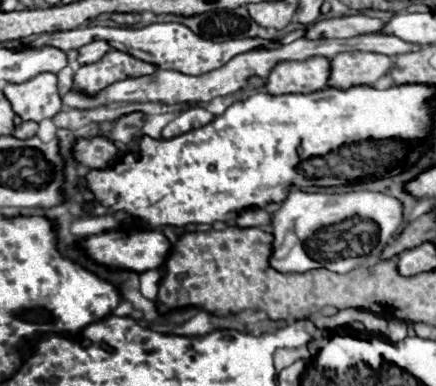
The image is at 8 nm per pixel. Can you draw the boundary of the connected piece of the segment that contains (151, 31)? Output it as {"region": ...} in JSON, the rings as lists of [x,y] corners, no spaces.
{"region":[[[169,22],[169,24],[151,24],[145,28],[133,28],[133,26],[117,26],[117,28],[103,28],[103,26],[85,26],[85,28],[75,28],[75,30],[65,30],[65,32],[53,32],[53,34],[43,34],[33,46],[55,46],[63,52],[67,50],[79,50],[83,44],[89,44],[93,40],[107,40],[111,48],[117,48],[121,52],[133,54],[139,60],[151,62],[159,68],[165,70],[177,70],[183,74],[205,74],[211,72],[223,64],[227,64],[233,56],[245,54],[251,50],[273,50],[279,48],[281,44],[277,40],[263,40],[263,38],[239,38],[239,40],[225,40],[225,42],[213,42],[205,40],[197,34],[193,34],[187,26]]]}

